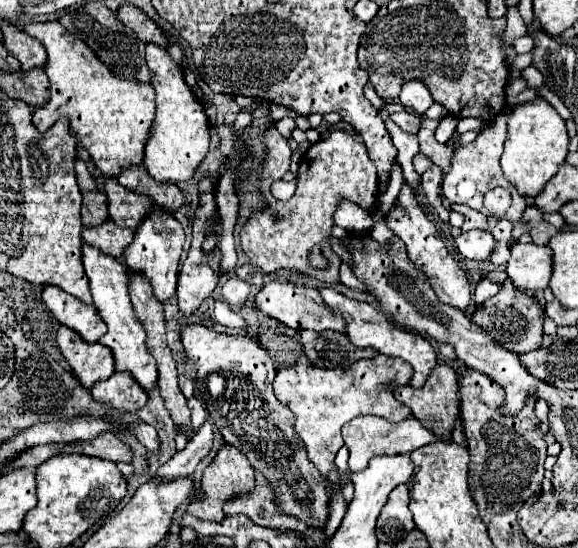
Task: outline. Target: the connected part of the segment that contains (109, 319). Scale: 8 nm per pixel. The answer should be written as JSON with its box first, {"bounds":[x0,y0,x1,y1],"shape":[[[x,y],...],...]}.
{"bounds":[82,243,158,391],"shape":[[[82,243],[82,263],[84,263],[86,275],[90,279],[94,307],[98,309],[104,323],[108,325],[108,331],[98,341],[112,349],[114,361],[116,361],[114,363],[116,371],[128,371],[144,391],[152,391],[158,385],[158,365],[156,365],[156,359],[146,349],[146,329],[144,329],[142,321],[136,317],[134,307],[130,303],[128,267],[124,263],[116,261],[114,257],[98,253],[98,249],[84,245],[84,243]]]}

